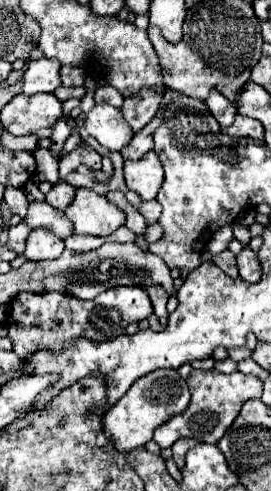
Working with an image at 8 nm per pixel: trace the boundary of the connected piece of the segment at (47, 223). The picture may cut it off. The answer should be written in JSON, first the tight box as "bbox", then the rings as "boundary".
{"bbox":[25,202,73,240],"boundary":[[[31,202],[29,204],[29,214],[27,214],[25,222],[31,228],[43,228],[43,230],[47,230],[47,232],[59,236],[61,240],[73,236],[73,224],[71,224],[71,220],[63,212],[51,208],[47,202]]]}

